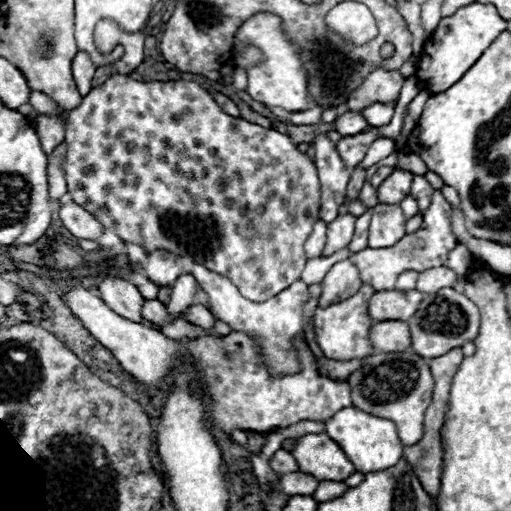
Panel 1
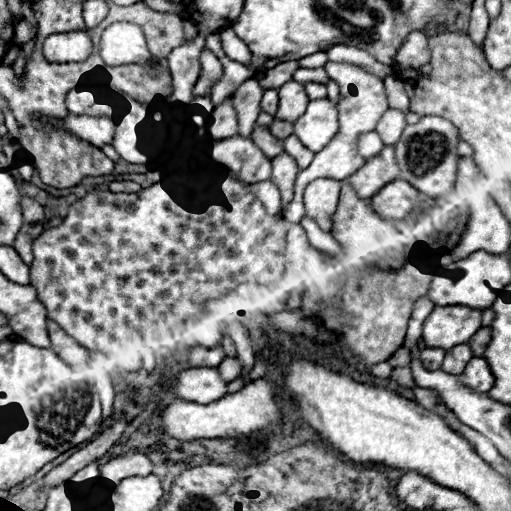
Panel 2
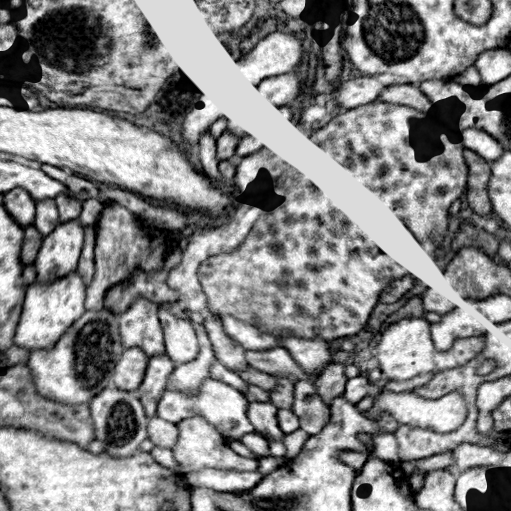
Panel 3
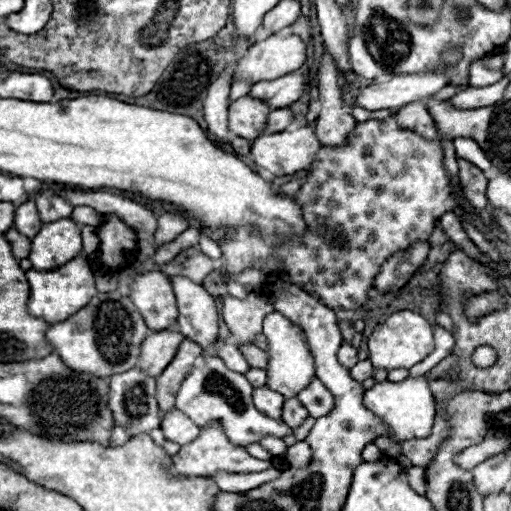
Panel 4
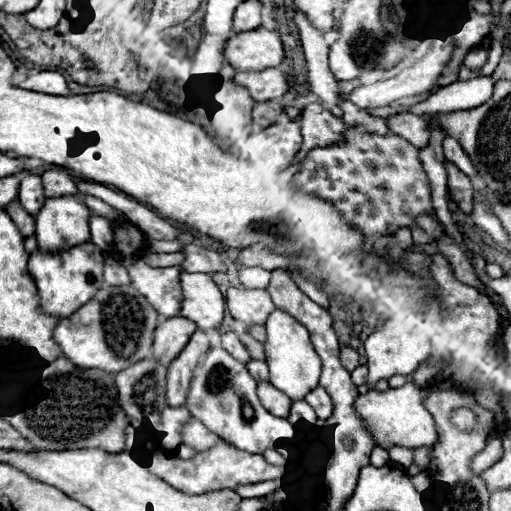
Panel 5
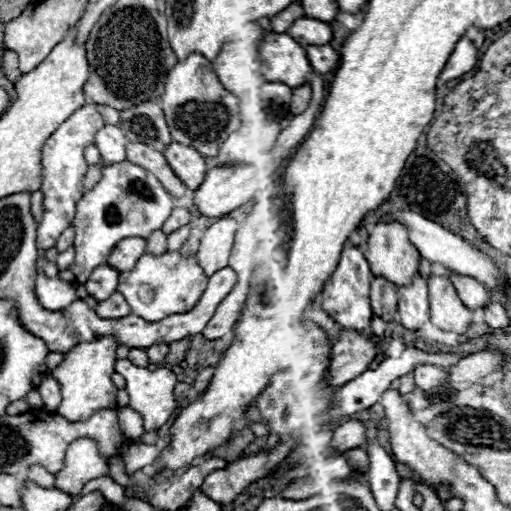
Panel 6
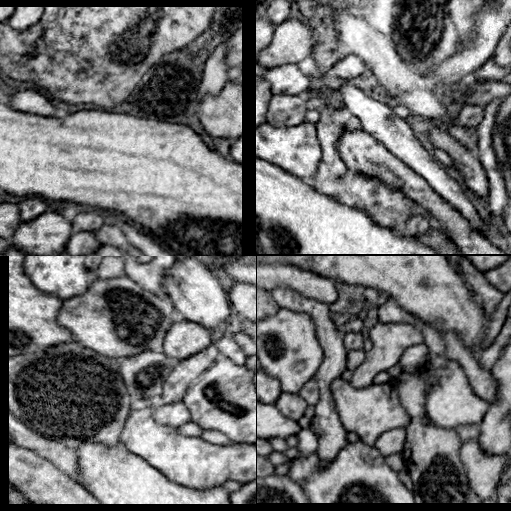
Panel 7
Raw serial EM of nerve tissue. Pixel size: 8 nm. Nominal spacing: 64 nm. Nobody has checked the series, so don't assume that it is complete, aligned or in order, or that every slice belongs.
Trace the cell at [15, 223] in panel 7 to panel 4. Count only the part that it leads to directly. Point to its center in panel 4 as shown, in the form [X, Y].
[28, 222]

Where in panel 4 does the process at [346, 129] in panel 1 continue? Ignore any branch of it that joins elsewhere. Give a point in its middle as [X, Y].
[363, 370]

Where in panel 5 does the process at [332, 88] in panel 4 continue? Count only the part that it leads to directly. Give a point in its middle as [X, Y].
[321, 129]

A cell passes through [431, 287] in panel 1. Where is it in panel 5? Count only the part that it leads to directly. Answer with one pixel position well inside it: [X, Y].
[195, 435]

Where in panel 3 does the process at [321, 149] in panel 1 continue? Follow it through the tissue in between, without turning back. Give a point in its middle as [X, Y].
[277, 363]

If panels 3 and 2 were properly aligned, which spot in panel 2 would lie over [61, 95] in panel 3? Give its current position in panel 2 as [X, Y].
[365, 485]

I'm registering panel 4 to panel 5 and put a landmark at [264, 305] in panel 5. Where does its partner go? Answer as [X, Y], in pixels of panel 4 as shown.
[260, 309]

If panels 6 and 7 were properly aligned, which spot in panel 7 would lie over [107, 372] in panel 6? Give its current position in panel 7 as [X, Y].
[369, 389]

